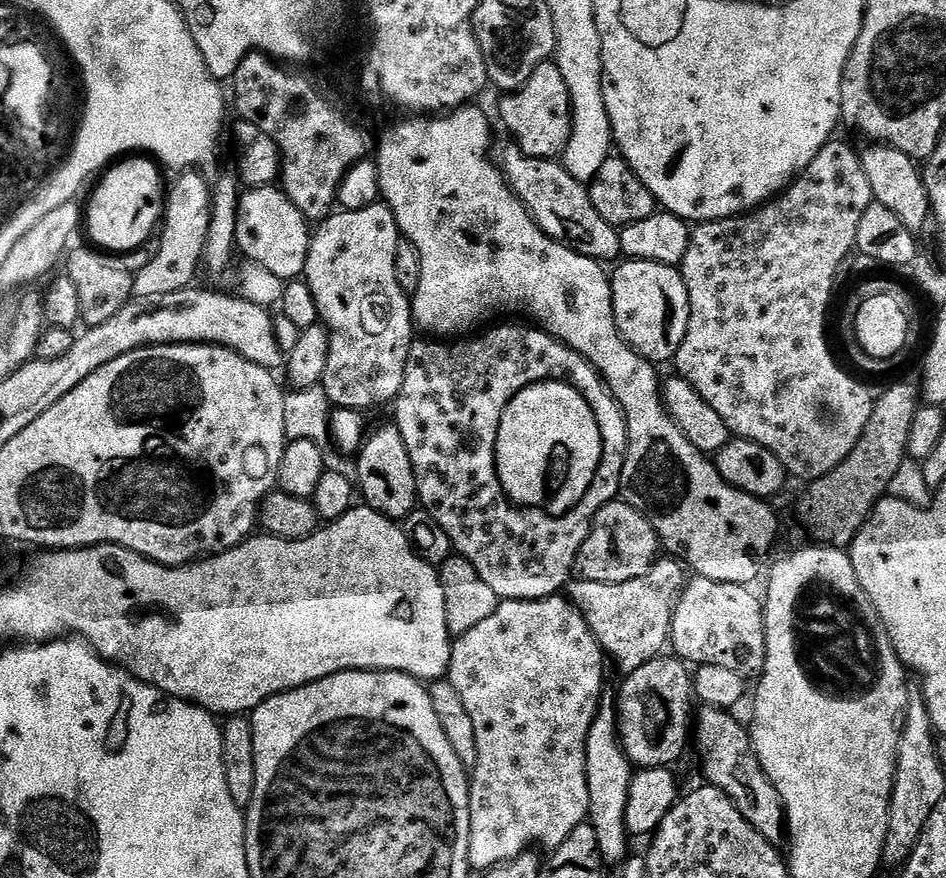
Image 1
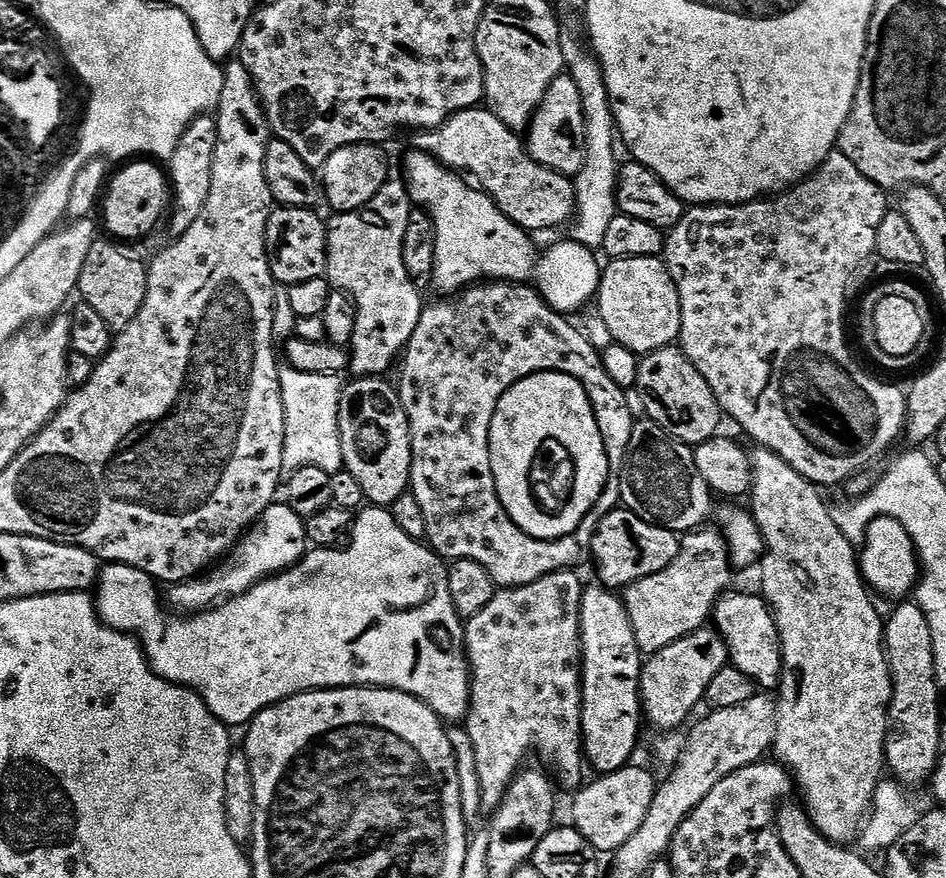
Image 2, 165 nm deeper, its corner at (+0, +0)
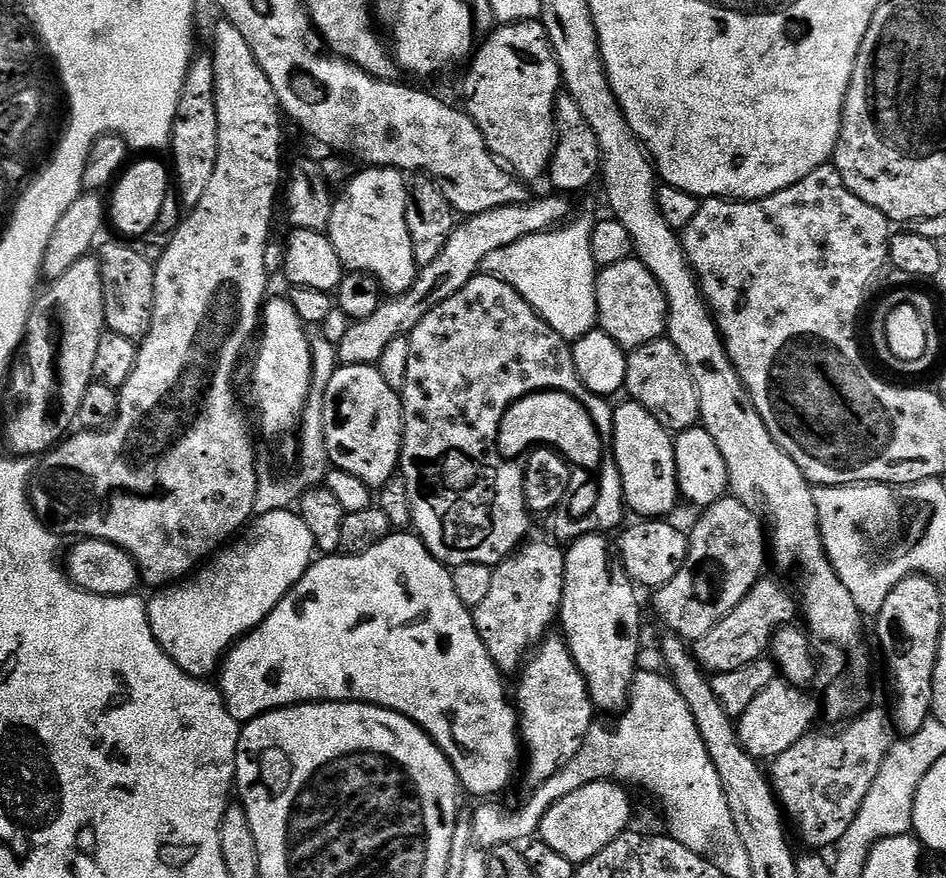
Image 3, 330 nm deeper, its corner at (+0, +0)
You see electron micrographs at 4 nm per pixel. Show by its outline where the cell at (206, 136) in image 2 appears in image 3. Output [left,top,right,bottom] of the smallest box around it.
[171,55,218,210]

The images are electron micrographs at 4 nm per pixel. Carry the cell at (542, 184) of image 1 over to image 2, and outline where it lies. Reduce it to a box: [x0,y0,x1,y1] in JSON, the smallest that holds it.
[415,107,576,234]

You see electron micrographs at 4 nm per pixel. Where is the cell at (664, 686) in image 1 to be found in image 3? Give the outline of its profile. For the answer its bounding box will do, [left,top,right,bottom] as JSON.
[694,578,798,674]

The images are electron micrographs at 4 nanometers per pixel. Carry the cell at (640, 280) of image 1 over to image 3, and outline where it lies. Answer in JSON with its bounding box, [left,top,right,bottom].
[596,259,668,350]

